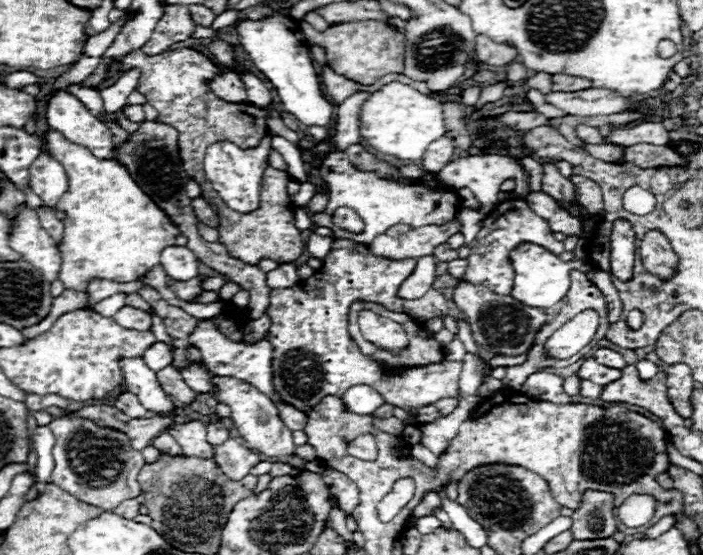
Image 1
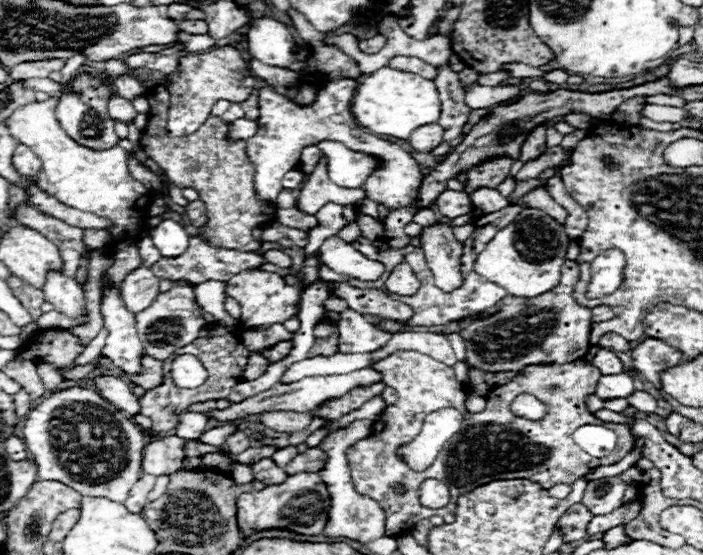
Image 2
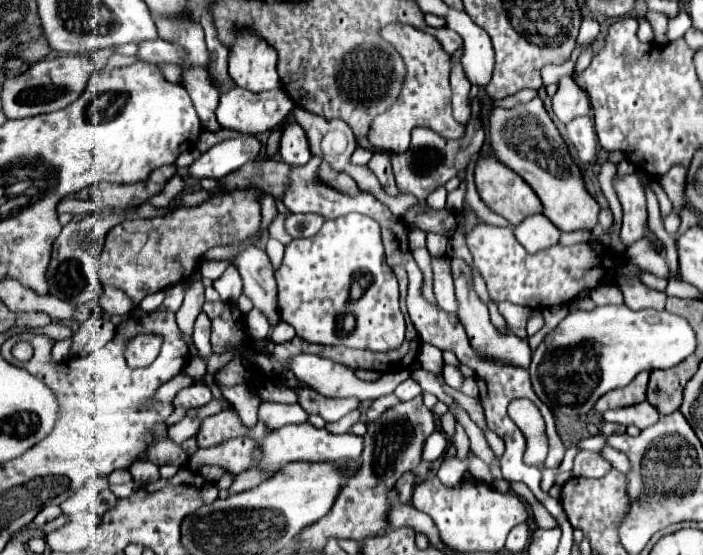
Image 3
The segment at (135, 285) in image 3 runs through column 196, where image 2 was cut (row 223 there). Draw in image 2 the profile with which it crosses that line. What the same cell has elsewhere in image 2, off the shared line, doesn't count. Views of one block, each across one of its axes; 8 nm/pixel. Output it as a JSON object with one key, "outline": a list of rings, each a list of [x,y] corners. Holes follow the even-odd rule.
{"outline":[[[156,86],[148,92],[150,112],[148,124],[142,132],[144,152],[166,170],[168,180],[180,188],[194,188],[200,194],[200,200],[206,204],[206,226],[198,228],[200,236],[218,248],[256,252],[260,242],[252,236],[254,228],[264,228],[276,220],[276,206],[264,204],[256,198],[254,192],[254,166],[246,156],[246,142],[232,142],[226,138],[228,124],[218,116],[210,116],[198,132],[192,136],[170,138],[166,136],[166,120],[170,94],[164,86]]]}

